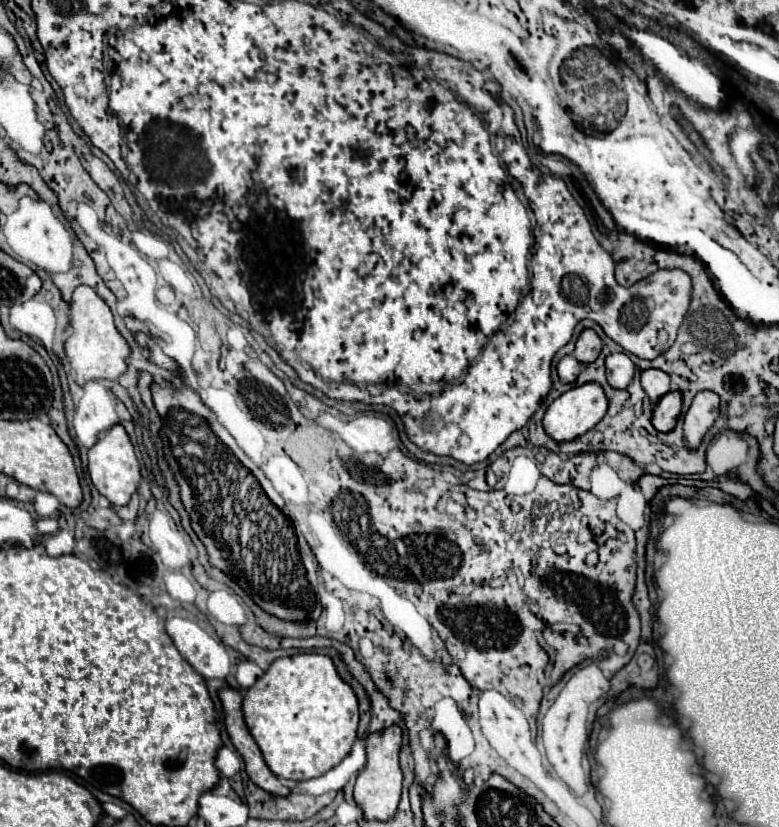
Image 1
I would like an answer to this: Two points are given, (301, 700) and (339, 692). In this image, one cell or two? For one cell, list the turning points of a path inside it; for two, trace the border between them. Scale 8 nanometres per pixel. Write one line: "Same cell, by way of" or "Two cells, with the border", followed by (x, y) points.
Same cell, by way of (318, 693), (330, 693), (337, 693)

